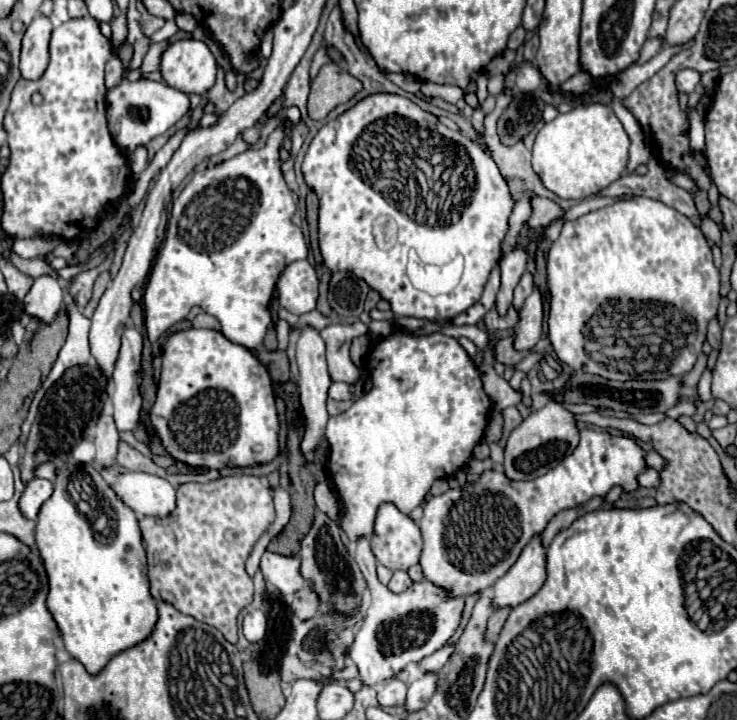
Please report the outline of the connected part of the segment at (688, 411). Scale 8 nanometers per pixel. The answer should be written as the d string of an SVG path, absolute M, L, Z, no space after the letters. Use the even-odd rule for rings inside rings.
M683 401L666 411L665 415L670 418L677 419L680 416L692 416L696 412L695 401Z

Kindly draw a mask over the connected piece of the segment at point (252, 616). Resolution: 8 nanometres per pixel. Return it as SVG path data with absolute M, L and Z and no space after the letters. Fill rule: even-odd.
M256 609L256 611L246 613L244 623L242 623L242 631L244 631L244 637L250 643L258 643L260 639L264 639L264 635L266 635L266 615L264 615L264 611Z

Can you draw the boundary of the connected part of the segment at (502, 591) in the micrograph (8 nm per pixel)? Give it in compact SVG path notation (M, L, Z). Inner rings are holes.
M534 537L524 551L520 553L518 561L508 569L504 577L500 577L492 591L492 607L506 609L516 607L528 601L546 581L546 561L544 561L544 547L540 545L540 537Z

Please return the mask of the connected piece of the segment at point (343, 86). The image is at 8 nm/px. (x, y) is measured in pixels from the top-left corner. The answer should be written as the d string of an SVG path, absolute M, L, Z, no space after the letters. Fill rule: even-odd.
M326 63L310 83L308 117L324 119L336 105L346 103L362 89L362 83L336 63Z

